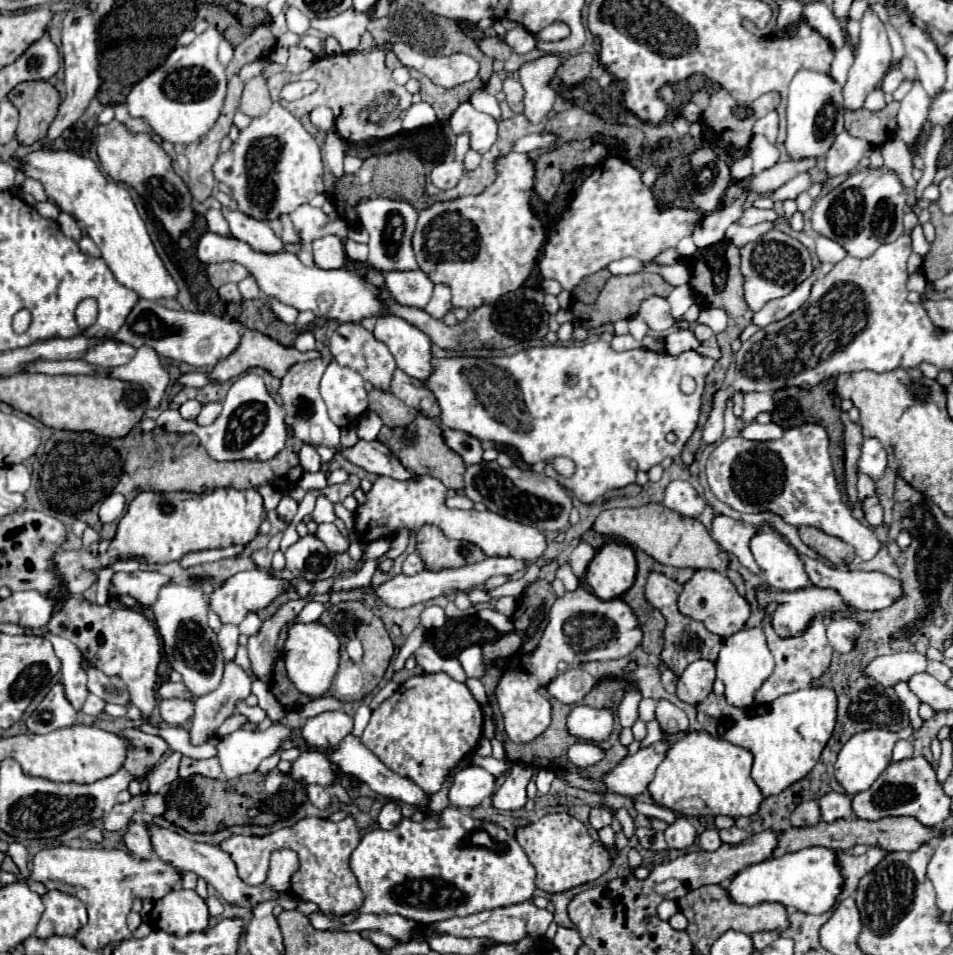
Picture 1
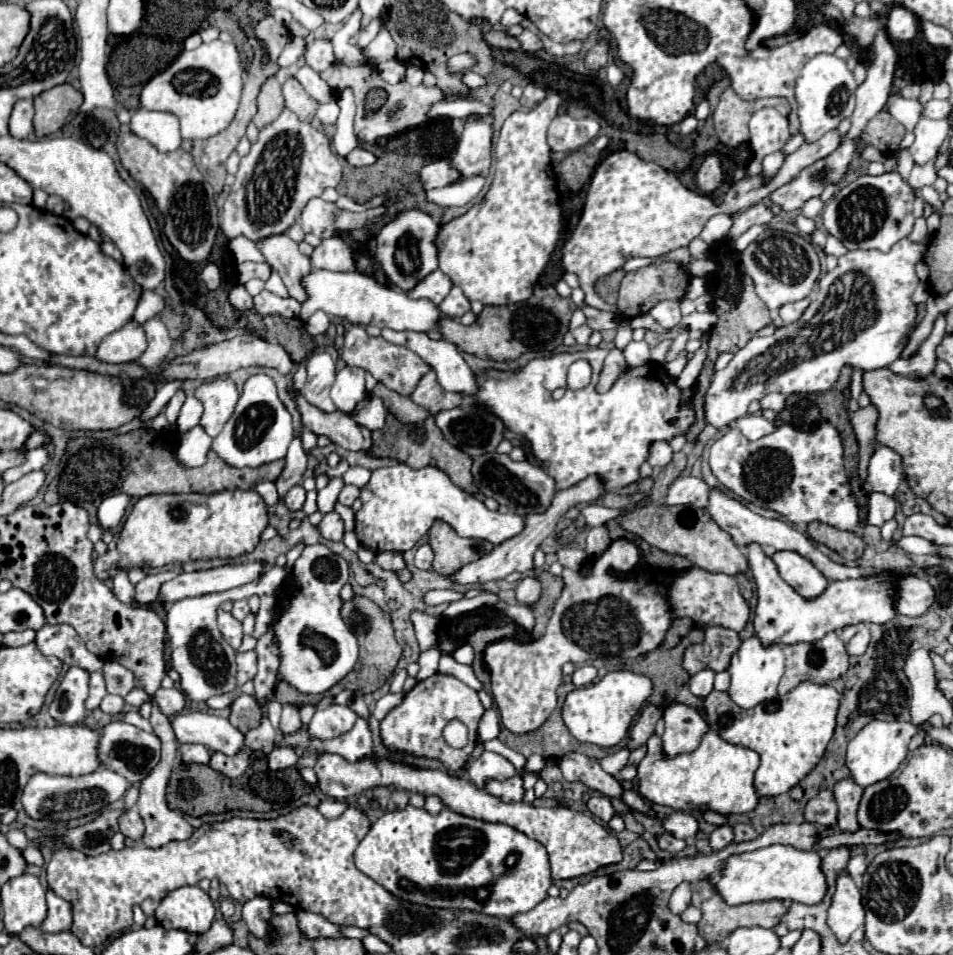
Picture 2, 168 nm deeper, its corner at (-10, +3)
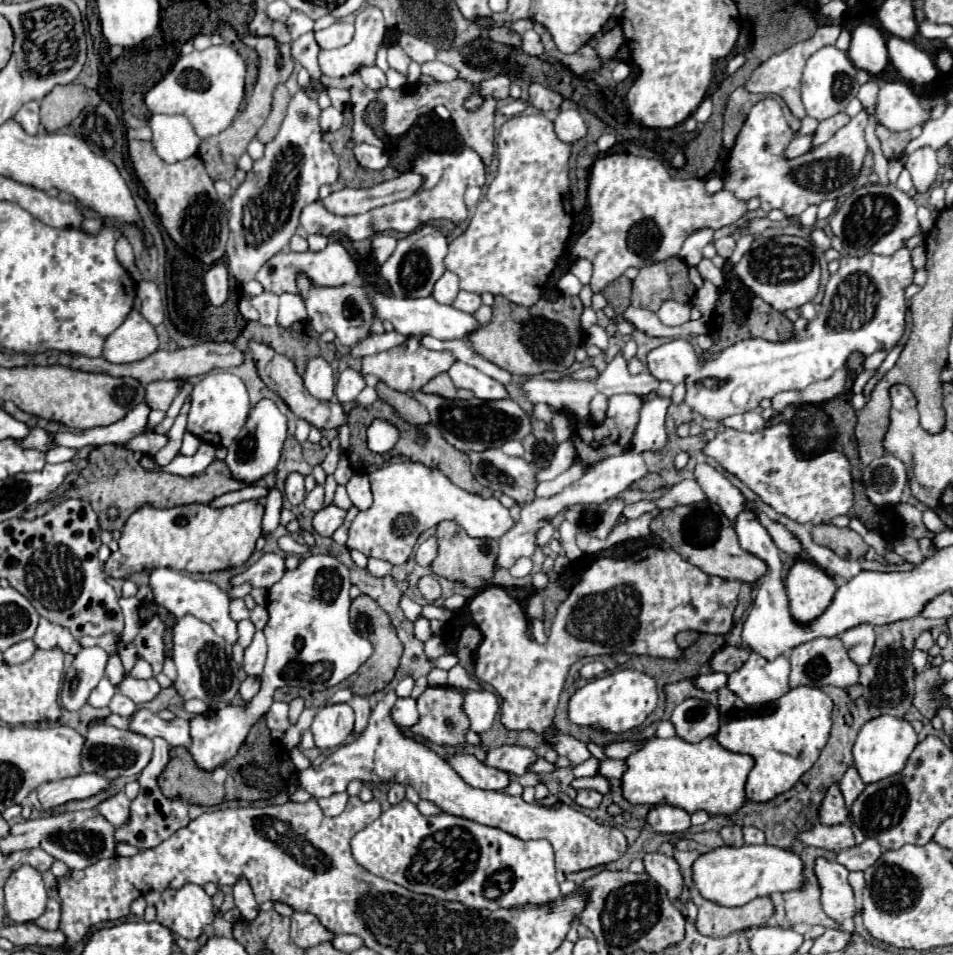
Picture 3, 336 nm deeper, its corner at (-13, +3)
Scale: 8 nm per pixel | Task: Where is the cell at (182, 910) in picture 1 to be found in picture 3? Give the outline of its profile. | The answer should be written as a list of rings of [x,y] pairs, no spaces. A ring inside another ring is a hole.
[[[200,885],[166,889],[156,905],[156,913],[158,923],[164,923],[184,939],[198,939],[216,915],[210,895],[206,895]]]

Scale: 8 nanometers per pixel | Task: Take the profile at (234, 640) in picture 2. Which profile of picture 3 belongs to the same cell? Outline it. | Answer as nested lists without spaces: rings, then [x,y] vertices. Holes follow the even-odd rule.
[[[162,567],[162,569],[152,569],[150,571],[150,587],[154,591],[154,601],[158,605],[166,607],[174,617],[182,617],[186,613],[192,613],[194,617],[212,625],[216,635],[224,637],[230,645],[234,645],[238,641],[238,629],[236,629],[238,623],[230,617],[228,595],[218,585],[214,585],[210,581],[194,581],[188,575],[182,575],[180,571]]]

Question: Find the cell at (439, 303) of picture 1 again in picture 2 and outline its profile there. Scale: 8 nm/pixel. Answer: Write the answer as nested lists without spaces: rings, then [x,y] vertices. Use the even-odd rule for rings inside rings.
[[[453,287],[451,293],[445,297],[445,301],[439,307],[447,317],[457,319],[457,317],[465,315],[471,309],[471,301],[463,295],[463,291],[459,287]]]

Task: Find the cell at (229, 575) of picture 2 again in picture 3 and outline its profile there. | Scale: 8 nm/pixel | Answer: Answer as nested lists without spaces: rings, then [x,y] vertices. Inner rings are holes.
[[[264,553],[250,569],[234,575],[230,579],[230,585],[236,587],[242,583],[250,583],[252,587],[272,587],[284,575],[284,571],[284,557],[276,553]]]

